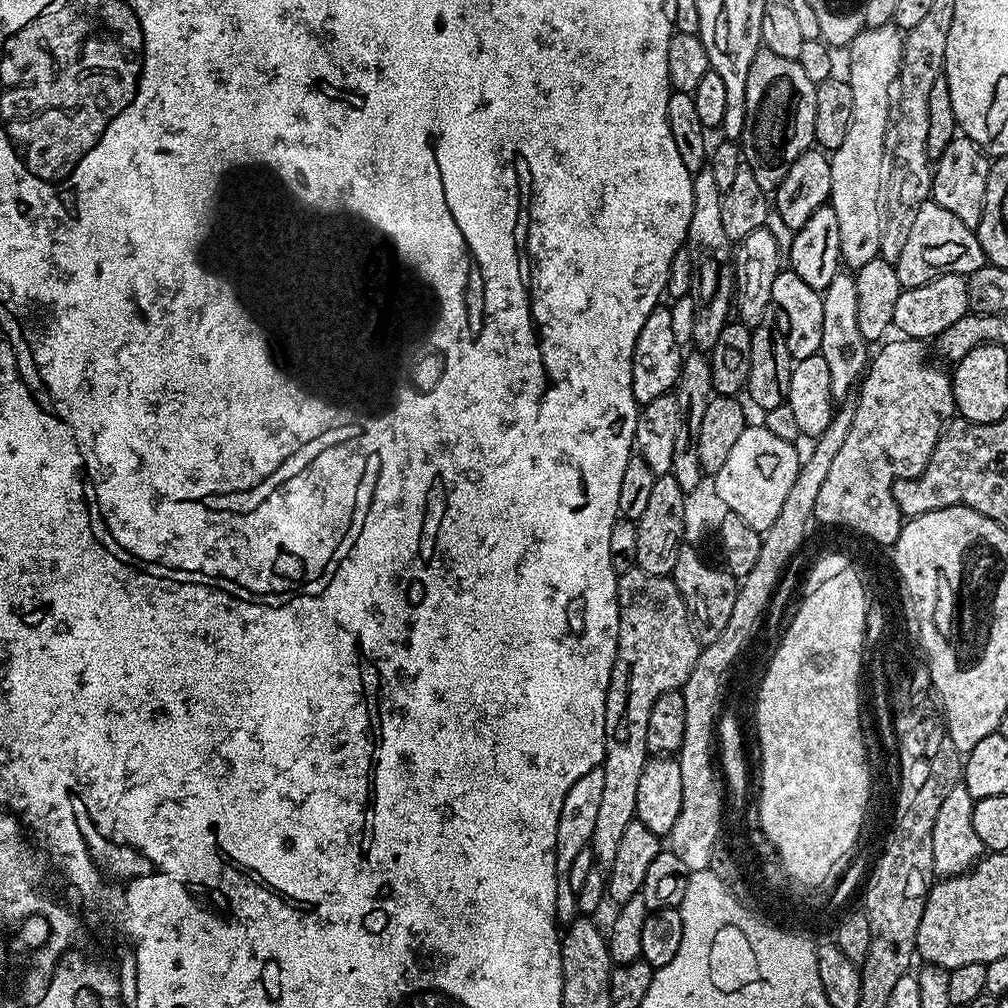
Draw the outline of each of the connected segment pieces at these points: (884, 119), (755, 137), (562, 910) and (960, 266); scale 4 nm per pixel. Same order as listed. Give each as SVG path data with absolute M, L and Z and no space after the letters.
M889 22L877 28L865 27L863 32L852 39L846 49L848 55L848 73L846 79L850 91L854 94L854 122L850 122L850 131L842 146L831 153L830 159L830 207L838 214L838 242L843 267L855 270L866 266L866 262L877 259L882 248L882 181L886 176L886 149L884 135L888 132L890 119L890 101L888 95L892 83L900 73L900 62L904 53L904 36L895 24Z
M761 47L754 62L750 62L750 74L746 76L746 122L738 143L743 163L754 170L754 179L764 192L775 193L798 154L816 144L815 104L816 84L810 82L799 62L781 58L769 48Z
M603 767L590 770L590 774L582 774L574 786L570 786L570 794L566 794L566 802L562 802L562 814L558 814L558 838L556 839L556 922L567 926L578 919L576 911L576 891L570 886L570 866L574 866L574 858L583 848L589 847L594 834L594 822L598 815L598 806L602 799L602 790L606 783Z
M925 202L916 209L914 220L908 222L904 245L894 256L896 273L901 289L920 287L942 275L967 277L984 265L982 242L978 242L976 230L961 222L950 207Z

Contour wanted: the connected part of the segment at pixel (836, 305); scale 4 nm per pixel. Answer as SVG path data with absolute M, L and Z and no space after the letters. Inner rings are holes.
M841 270L830 282L830 286L823 289L822 295L822 346L819 355L826 358L826 367L830 370L830 390L833 401L840 402L845 399L848 391L857 387L858 381L863 377L870 363L869 341L862 338L862 330L858 330L858 290L856 289L856 278L851 271Z

